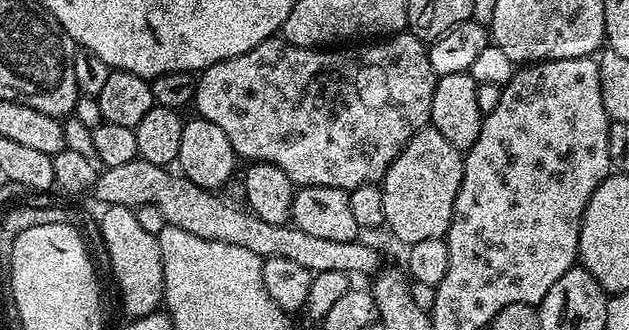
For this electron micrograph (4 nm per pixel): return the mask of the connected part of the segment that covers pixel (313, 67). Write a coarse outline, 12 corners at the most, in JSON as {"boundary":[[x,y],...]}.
{"boundary":[[282,37],[195,114],[297,188],[379,184],[429,126],[425,40]]}

